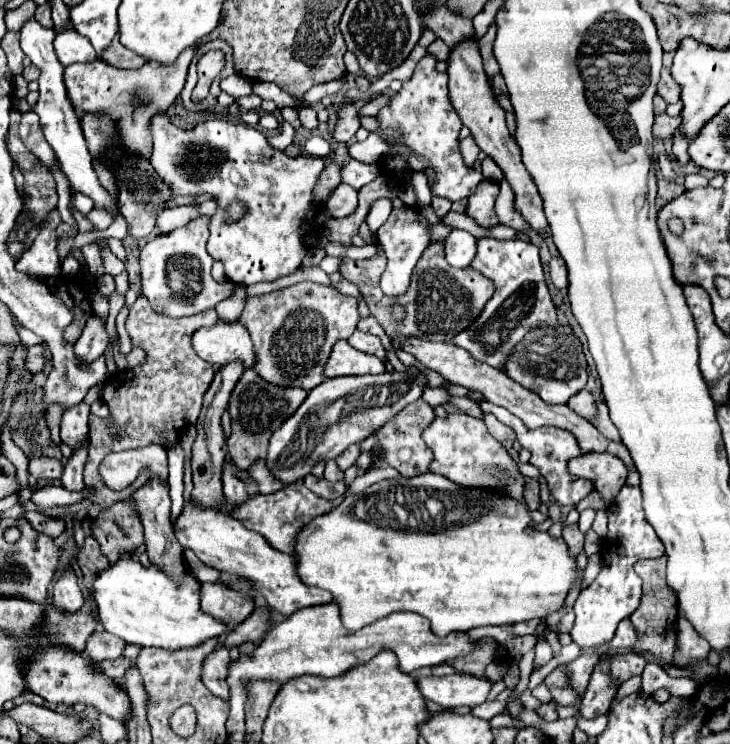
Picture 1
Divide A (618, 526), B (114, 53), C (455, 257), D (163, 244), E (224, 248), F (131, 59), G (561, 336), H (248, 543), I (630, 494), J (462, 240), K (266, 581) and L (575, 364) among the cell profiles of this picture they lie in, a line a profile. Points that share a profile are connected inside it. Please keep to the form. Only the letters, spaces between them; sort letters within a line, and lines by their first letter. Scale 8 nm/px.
A I
B F
C J
D
E
G L
H K

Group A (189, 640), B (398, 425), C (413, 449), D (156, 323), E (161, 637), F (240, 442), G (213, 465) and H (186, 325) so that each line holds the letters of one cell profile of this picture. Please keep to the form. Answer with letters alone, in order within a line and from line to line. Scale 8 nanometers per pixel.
A E
B C
D H
F
G

